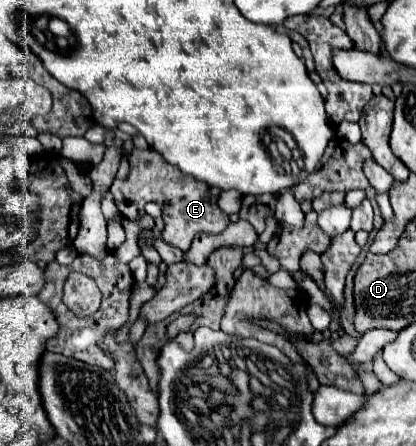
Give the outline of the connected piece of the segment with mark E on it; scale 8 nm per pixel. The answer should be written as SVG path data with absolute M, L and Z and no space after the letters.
M136 148L130 154L130 174L126 180L114 180L112 194L114 194L120 214L130 220L138 220L140 216L144 216L146 202L158 202L158 204L168 202L170 208L166 208L162 214L162 220L164 220L162 238L166 244L176 246L182 252L188 252L196 234L200 234L200 232L220 234L230 224L228 214L220 210L220 206L216 204L218 198L210 194L208 184L202 184L202 182L194 180L192 176L184 176L182 172L178 172L178 168L174 168L172 164L162 160L162 156L158 152L154 152L152 148L148 148L148 150Z

